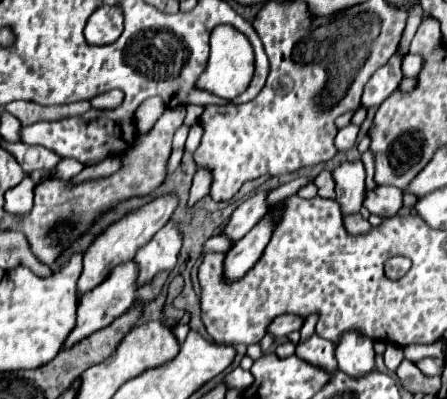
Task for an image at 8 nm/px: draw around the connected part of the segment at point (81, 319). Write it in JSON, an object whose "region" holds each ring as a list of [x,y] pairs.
{"region":[[[128,261],[128,263],[122,263],[120,267],[116,267],[102,285],[98,285],[98,287],[92,289],[90,293],[86,293],[86,295],[80,299],[80,303],[78,303],[76,327],[74,327],[72,333],[68,335],[68,339],[66,339],[66,343],[64,343],[64,349],[76,345],[80,339],[92,335],[94,331],[106,327],[106,325],[112,323],[116,317],[120,317],[120,315],[136,301],[136,287],[134,287],[134,283],[132,283],[134,279],[136,279],[136,265],[134,265],[132,261]]]}

